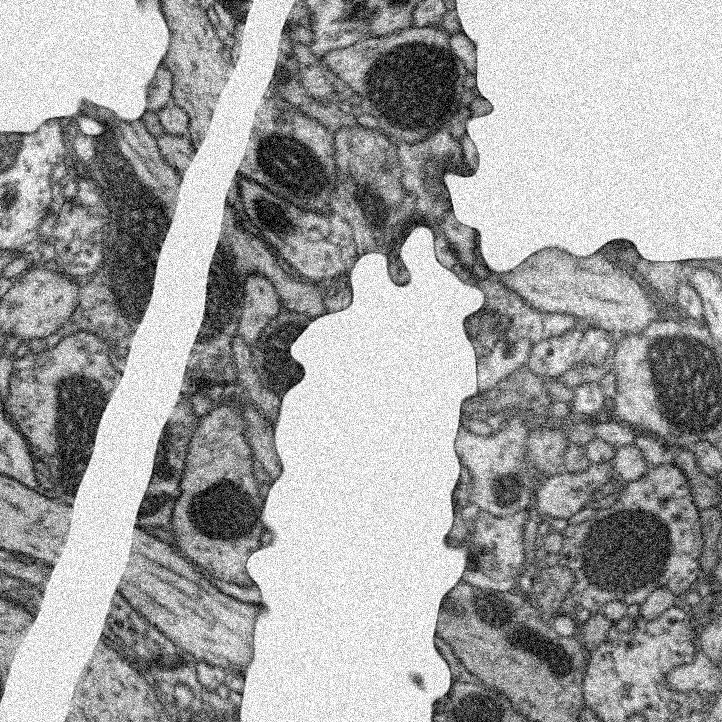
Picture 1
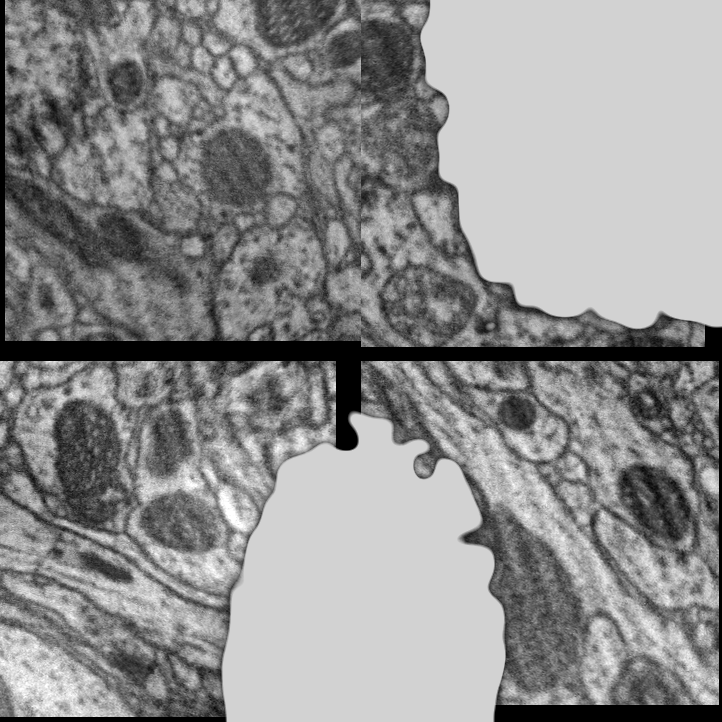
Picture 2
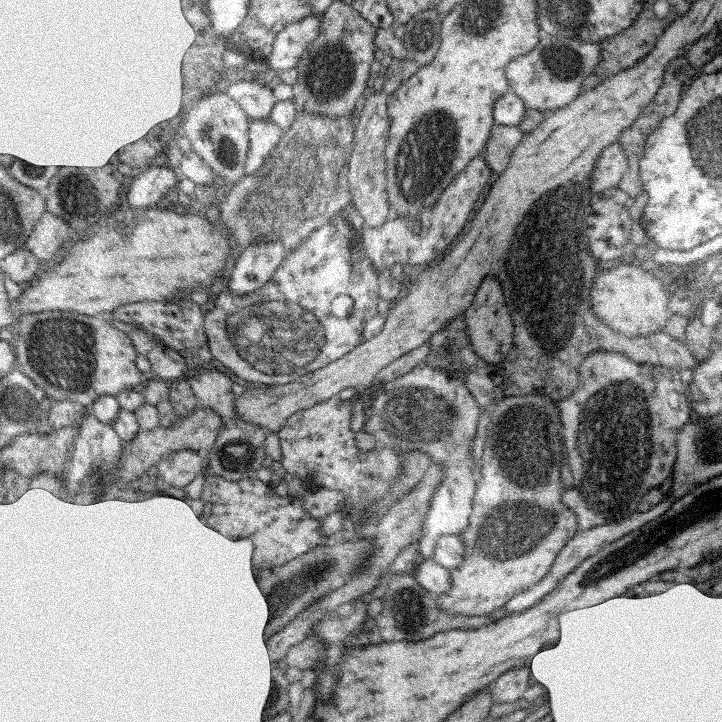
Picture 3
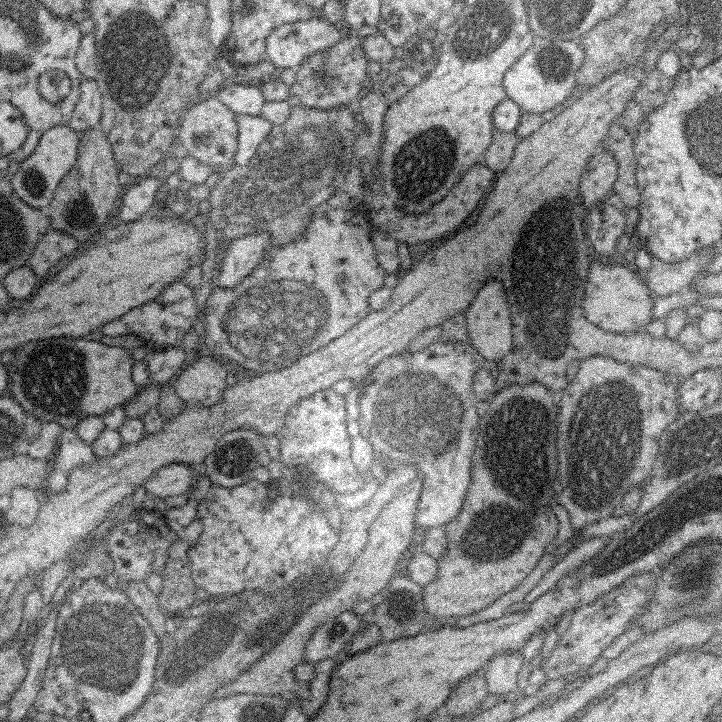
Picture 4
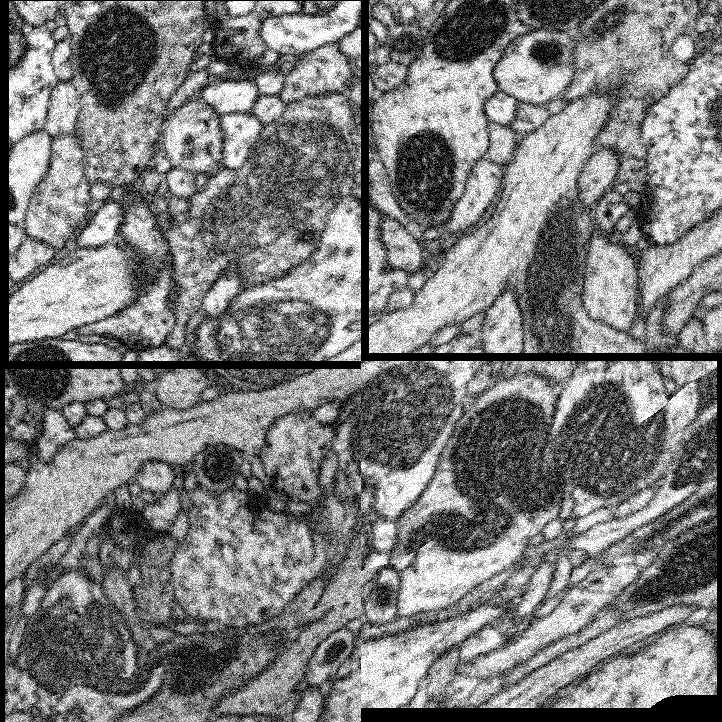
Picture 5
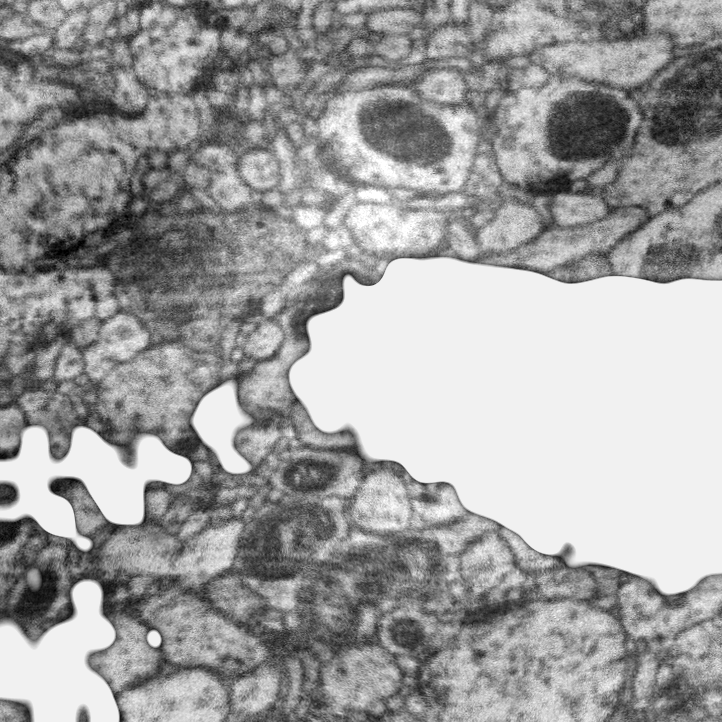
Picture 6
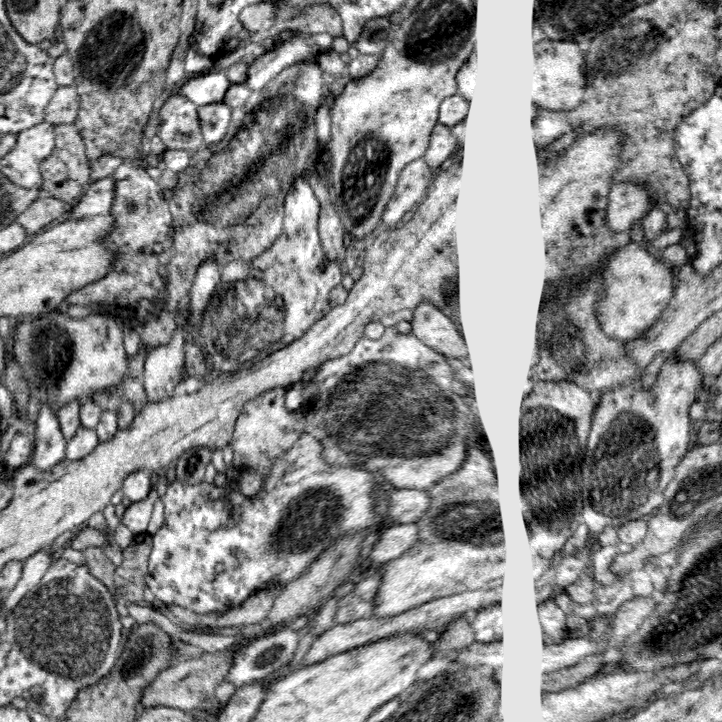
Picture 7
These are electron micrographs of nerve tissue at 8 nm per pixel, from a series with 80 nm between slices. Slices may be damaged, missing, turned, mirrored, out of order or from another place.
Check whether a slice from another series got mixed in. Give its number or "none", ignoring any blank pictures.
6

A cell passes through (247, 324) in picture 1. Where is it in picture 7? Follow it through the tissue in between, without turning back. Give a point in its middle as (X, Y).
(434, 329)

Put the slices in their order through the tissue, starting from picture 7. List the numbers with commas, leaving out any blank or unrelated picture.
7, 5, 4, 3, 2, 1

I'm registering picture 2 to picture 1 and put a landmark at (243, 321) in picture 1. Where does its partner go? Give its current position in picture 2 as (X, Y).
(583, 657)

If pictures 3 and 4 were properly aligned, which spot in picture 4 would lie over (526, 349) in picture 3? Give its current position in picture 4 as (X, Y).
(527, 344)

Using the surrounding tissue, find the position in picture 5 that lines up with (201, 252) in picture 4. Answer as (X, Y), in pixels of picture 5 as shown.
(186, 270)

